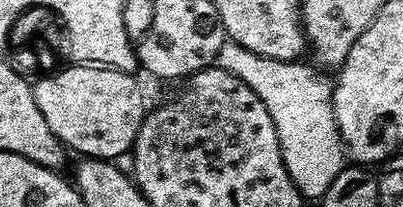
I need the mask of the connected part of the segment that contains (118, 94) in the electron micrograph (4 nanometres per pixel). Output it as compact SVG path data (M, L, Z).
M74 64L65 66L62 72L53 72L42 80L32 81L35 94L35 106L39 106L39 114L51 126L51 130L61 139L66 149L82 152L80 155L95 160L116 161L132 149L137 141L141 123L146 118L145 96L141 93L141 84L132 72L121 72L118 68L94 66L92 64Z

